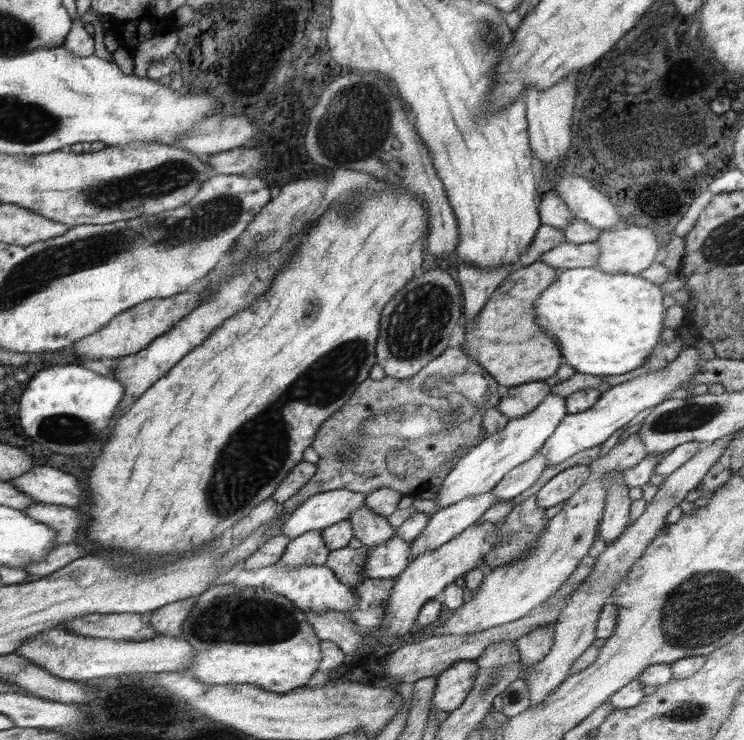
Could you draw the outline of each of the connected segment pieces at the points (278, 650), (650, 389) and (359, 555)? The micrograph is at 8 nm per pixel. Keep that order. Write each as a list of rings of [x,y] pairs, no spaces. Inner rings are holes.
[[[215,584],[198,596],[194,609],[184,623],[181,638],[188,640],[196,648],[196,658],[189,671],[204,684],[256,684],[264,686],[264,690],[284,694],[294,688],[306,687],[314,670],[318,670],[320,661],[323,660],[322,640],[307,621],[307,615],[283,595],[259,589],[239,590],[232,584]]]
[[[694,345],[685,346],[678,357],[666,366],[656,369],[652,373],[632,378],[632,380],[623,384],[609,387],[602,391],[598,402],[584,412],[568,413],[564,420],[556,426],[555,433],[548,438],[546,444],[539,450],[542,455],[546,455],[546,466],[560,464],[570,456],[578,454],[580,450],[600,446],[616,430],[628,424],[636,414],[640,414],[646,408],[654,408],[654,406],[668,400],[670,392],[674,392],[676,388],[682,388],[685,383],[696,376],[702,362],[704,362],[704,358]]]
[[[366,545],[360,548],[346,546],[340,550],[331,550],[325,566],[331,567],[336,578],[354,588],[355,585],[367,580],[363,574],[363,568],[365,568],[368,554],[370,554],[370,547]]]

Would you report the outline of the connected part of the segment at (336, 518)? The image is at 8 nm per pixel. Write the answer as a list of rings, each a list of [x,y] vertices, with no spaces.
[[[351,490],[326,491],[306,498],[302,504],[294,508],[290,518],[282,524],[279,533],[290,537],[304,534],[311,530],[322,531],[362,508],[365,504],[364,493]]]

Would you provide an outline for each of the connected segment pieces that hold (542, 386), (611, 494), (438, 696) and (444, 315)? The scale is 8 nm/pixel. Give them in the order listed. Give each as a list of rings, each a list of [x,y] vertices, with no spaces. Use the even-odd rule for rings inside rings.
[[[544,381],[508,387],[506,396],[496,407],[508,420],[523,417],[538,408],[549,392],[550,387]]]
[[[623,476],[614,478],[607,490],[607,504],[604,506],[602,521],[600,522],[600,538],[607,544],[612,544],[630,524],[630,506],[632,500],[628,497],[629,487]]]
[[[460,660],[437,675],[432,702],[438,711],[454,712],[466,700],[478,672],[476,661]]]
[[[426,267],[420,275],[412,278],[402,290],[399,290],[398,294],[395,294],[392,302],[384,306],[382,332],[379,333],[376,342],[376,362],[388,377],[396,379],[415,377],[415,374],[419,373],[428,362],[434,361],[446,350],[450,342],[450,332],[456,326],[460,316],[462,316],[462,298],[456,282],[450,278],[448,272],[438,267]]]

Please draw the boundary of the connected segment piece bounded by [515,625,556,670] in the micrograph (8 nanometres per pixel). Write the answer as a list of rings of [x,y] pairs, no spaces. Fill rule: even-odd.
[[[551,625],[550,627],[534,630],[515,642],[524,670],[542,660],[551,652],[555,632],[556,630]]]

